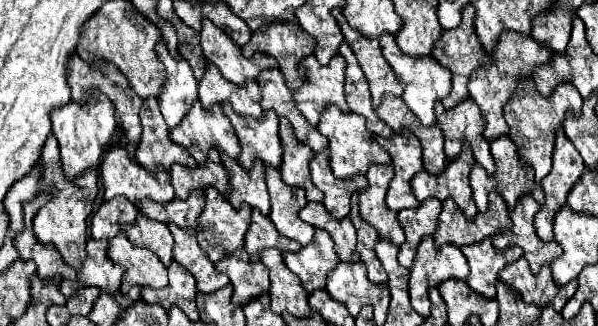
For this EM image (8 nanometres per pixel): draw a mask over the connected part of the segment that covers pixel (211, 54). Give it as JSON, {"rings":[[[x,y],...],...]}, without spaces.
{"rings":[[[202,19],[200,45],[202,45],[206,61],[214,63],[220,69],[224,79],[238,83],[238,85],[244,85],[248,77],[256,79],[262,69],[278,67],[274,57],[266,53],[254,53],[254,57],[250,59],[244,57],[240,47],[208,19]]]}

